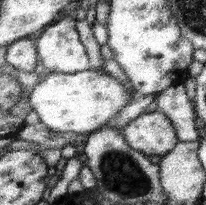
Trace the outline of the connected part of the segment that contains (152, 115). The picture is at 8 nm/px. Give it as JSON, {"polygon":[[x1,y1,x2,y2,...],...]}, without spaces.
{"polygon":[[158,109,154,112,144,112,124,126,120,132,133,149,147,156,163,156,171,152,179,142,171,120]]}

